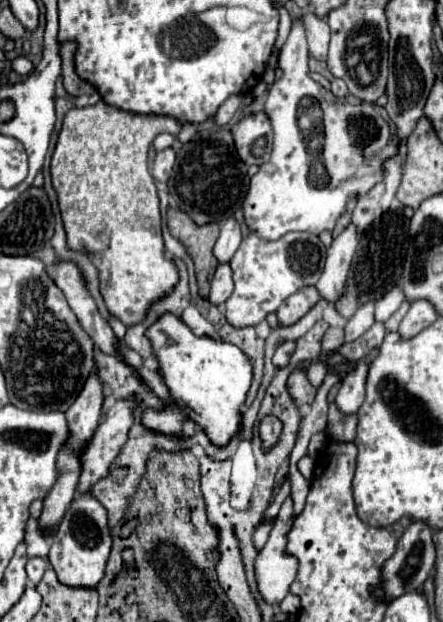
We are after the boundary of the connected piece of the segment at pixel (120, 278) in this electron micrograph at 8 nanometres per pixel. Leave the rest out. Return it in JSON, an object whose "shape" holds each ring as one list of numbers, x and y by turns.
{"shape":[[105,101,87,105,83,109,73,107,63,119,63,127,51,157,51,181,57,191,59,211,67,233,67,245,73,251,85,251,99,269,101,297,111,315,119,317,125,325,139,323,153,301,167,295,179,281,179,273,173,261,165,259,161,239,161,215,155,181,149,175,147,151,159,133,177,135,181,123,167,115,137,115]]}

